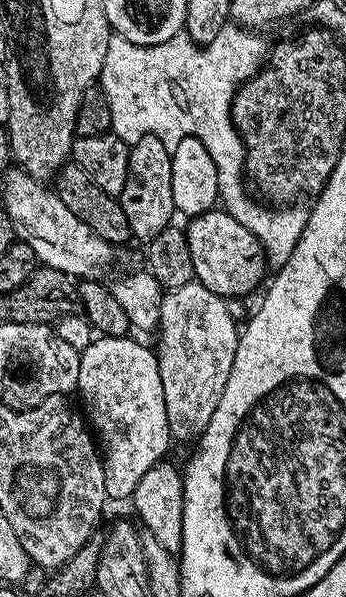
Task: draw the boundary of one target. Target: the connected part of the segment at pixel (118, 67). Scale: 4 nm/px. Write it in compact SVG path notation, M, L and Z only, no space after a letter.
M239 27L223 29L221 35L217 35L217 39L213 39L213 43L205 47L196 45L183 31L173 35L173 39L156 45L134 45L129 43L129 39L113 35L109 39L109 51L105 51L101 88L107 96L111 112L110 132L116 133L128 147L135 145L137 139L145 135L155 135L169 150L177 148L181 142L188 139L200 141L205 151L213 155L213 163L217 167L219 201L222 208L226 209L229 215L233 215L233 219L237 219L241 227L249 227L249 231L257 235L267 253L268 266L277 271L287 262L289 255L293 255L293 247L297 247L297 239L301 239L301 231L305 231L308 210L302 209L302 204L299 203L272 207L253 196L245 180L247 151L231 118L231 104L236 91L263 68L268 56L269 45L266 45L259 35L252 35Z

